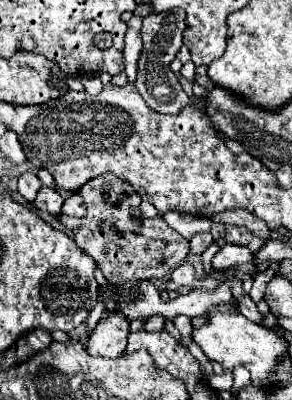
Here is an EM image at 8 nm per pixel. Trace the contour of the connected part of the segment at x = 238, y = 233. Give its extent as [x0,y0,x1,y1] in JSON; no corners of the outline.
[225,225,263,253]

